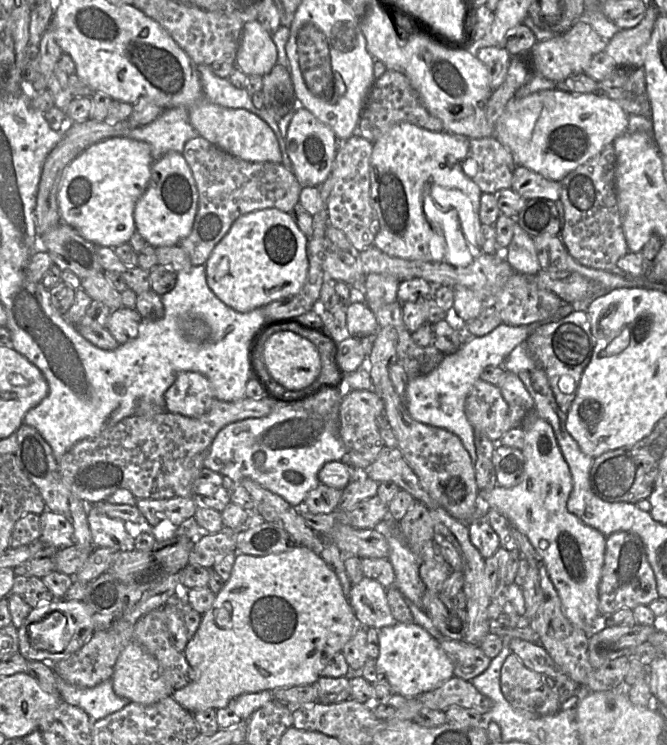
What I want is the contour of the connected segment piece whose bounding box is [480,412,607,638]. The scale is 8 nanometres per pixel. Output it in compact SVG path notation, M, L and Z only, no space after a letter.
M531 412L522 428L525 431L525 443L521 450L525 457L522 482L512 488L497 485L488 492L480 493L481 505L499 511L512 526L527 536L547 568L565 617L591 638L607 625L607 618L601 616L598 609L598 586L607 537L567 510L573 481L552 426L536 412Z

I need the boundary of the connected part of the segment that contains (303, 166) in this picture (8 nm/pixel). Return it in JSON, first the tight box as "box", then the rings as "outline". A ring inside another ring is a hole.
{"box":[284,107,338,187],"outline":[[[304,107],[296,110],[284,138],[292,171],[303,187],[321,186],[330,176],[338,150],[338,139],[332,129]]]}

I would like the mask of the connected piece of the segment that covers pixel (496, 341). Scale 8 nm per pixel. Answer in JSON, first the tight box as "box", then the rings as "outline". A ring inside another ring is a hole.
{"box":[404,303,574,465],"outline":[[[563,303],[556,313],[547,320],[520,326],[511,326],[502,322],[487,335],[466,336],[466,340],[460,349],[455,353],[445,355],[442,362],[432,372],[409,379],[404,398],[404,406],[408,413],[416,421],[445,428],[456,434],[475,465],[477,454],[474,443],[474,429],[464,411],[465,400],[470,388],[480,379],[485,367],[502,366],[511,351],[519,344],[524,343],[528,335],[537,326],[560,320],[572,311],[574,311],[574,307],[571,303]]]}

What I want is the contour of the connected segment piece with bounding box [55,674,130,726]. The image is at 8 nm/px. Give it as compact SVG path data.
M55 674L57 684L57 693L61 699L67 704L77 706L83 710L91 721L91 726L94 722L122 709L128 705L130 701L115 694L111 679L107 679L92 688L80 688L65 682L62 678Z

